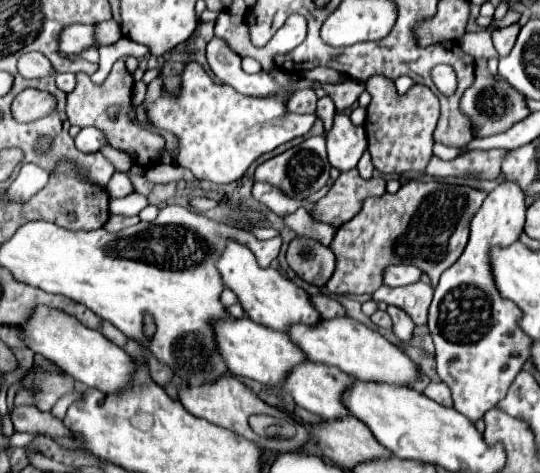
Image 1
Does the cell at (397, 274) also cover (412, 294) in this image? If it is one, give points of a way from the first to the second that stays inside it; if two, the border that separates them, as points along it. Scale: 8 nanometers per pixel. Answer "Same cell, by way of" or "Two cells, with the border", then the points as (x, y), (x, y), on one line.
Two cells, with the border (383, 284), (389, 285), (390, 287), (401, 287), (406, 285), (413, 285), (414, 283), (418, 283), (418, 281), (421, 281)

